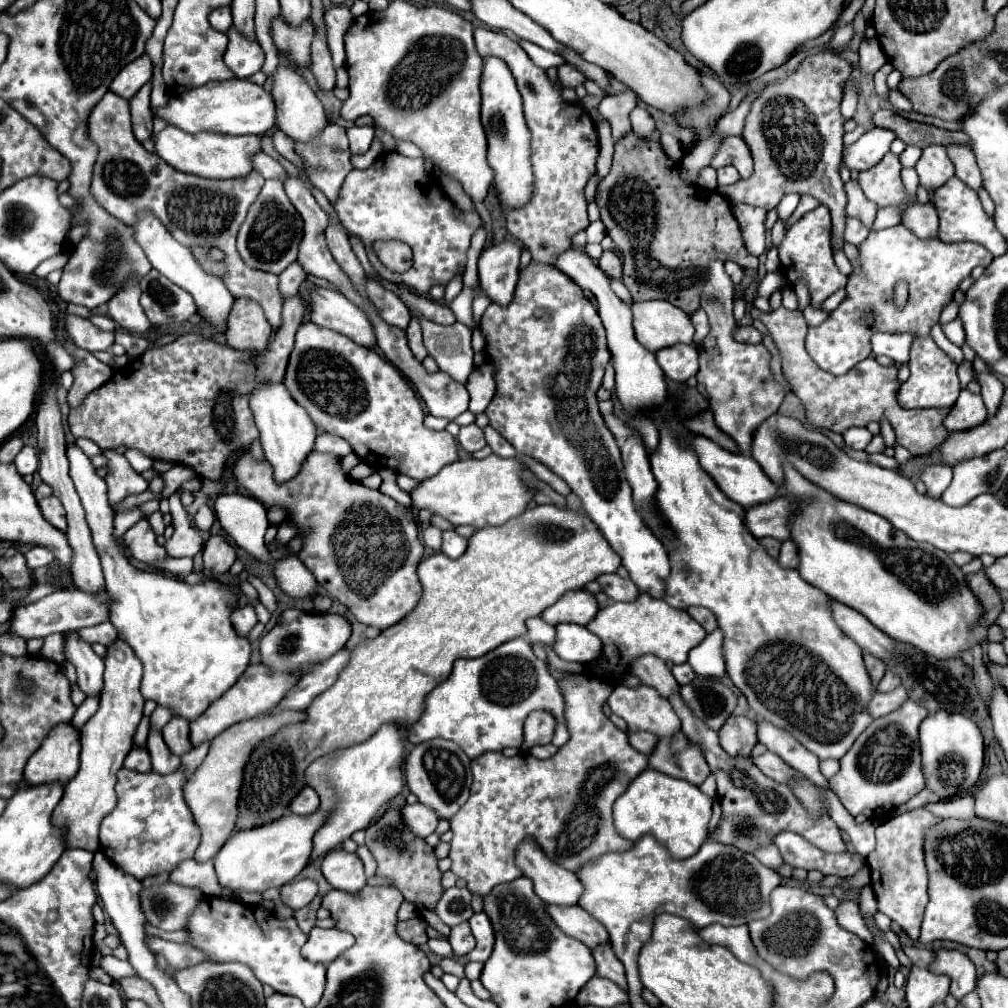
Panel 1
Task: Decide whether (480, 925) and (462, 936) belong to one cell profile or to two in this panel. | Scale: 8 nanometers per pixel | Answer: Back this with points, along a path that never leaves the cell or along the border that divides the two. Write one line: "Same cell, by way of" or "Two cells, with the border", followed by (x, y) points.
Two cells, with the border (455, 956), (467, 955), (470, 951), (473, 951), (473, 948), (475, 947), (475, 937), (472, 933), (472, 930), (470, 929), (469, 922)

